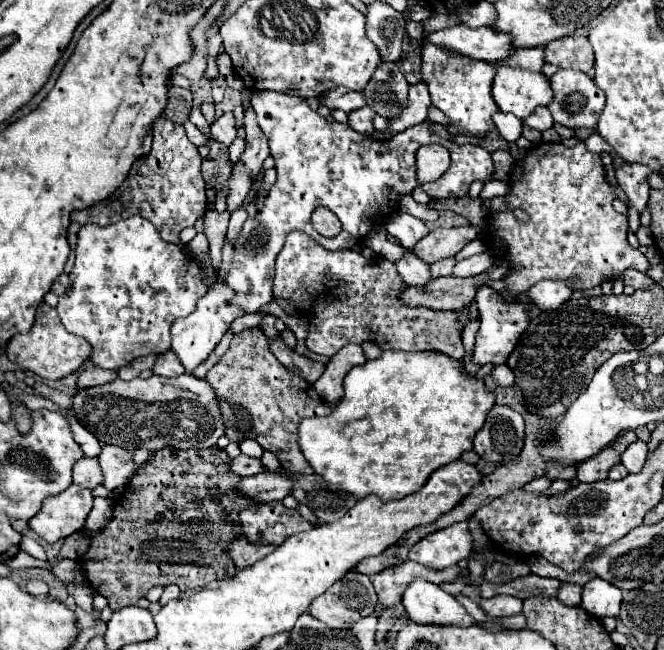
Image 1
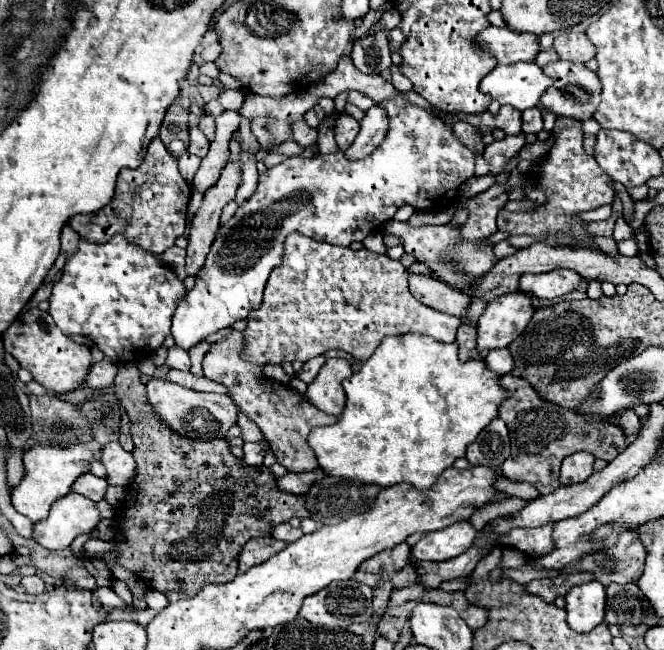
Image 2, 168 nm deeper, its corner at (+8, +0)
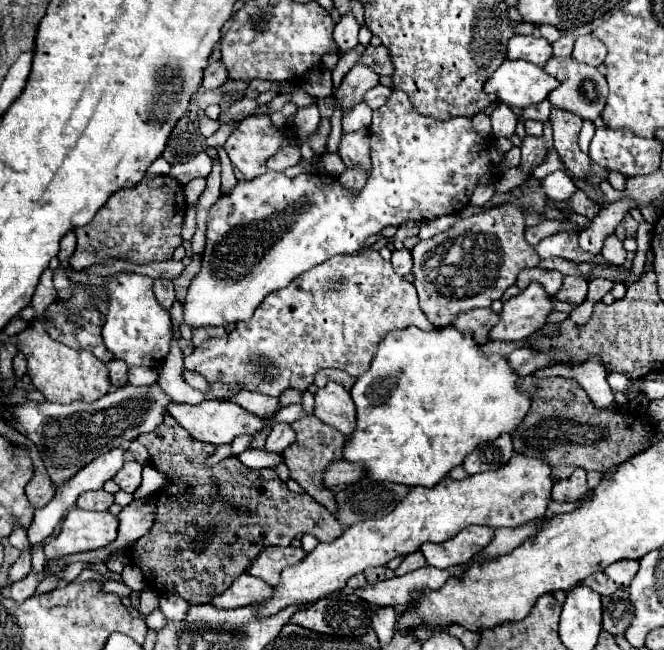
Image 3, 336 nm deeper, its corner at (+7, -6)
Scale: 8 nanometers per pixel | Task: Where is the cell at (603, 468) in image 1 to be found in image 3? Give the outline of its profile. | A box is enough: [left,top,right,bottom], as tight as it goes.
[552,468,588,502]

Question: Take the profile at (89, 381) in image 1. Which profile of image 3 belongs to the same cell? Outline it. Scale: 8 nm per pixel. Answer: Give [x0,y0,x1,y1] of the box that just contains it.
[108,360,128,388]

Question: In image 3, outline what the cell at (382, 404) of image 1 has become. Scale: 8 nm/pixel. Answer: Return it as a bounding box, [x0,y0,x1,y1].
[344,326,530,486]

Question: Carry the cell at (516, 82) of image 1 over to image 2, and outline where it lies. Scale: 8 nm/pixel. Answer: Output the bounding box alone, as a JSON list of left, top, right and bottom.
[479,62,551,112]

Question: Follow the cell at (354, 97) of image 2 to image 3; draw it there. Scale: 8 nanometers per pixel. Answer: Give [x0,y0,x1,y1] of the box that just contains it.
[364,86,392,108]

